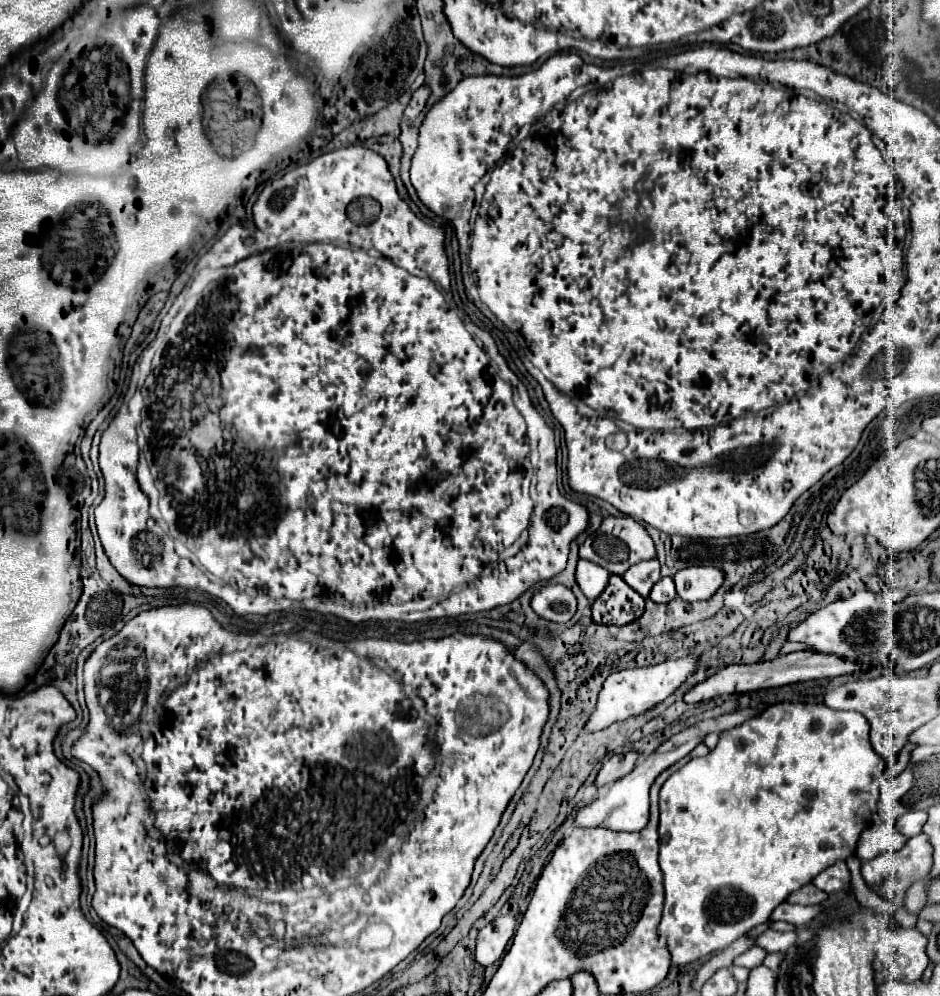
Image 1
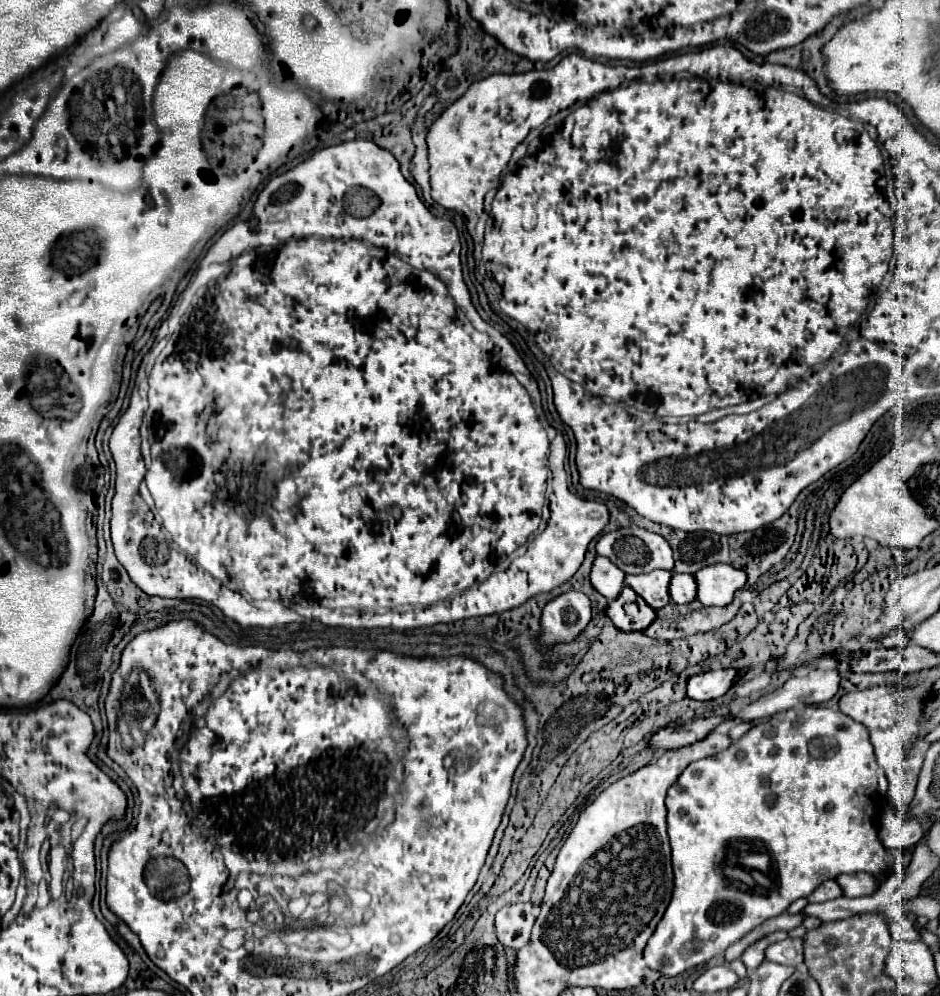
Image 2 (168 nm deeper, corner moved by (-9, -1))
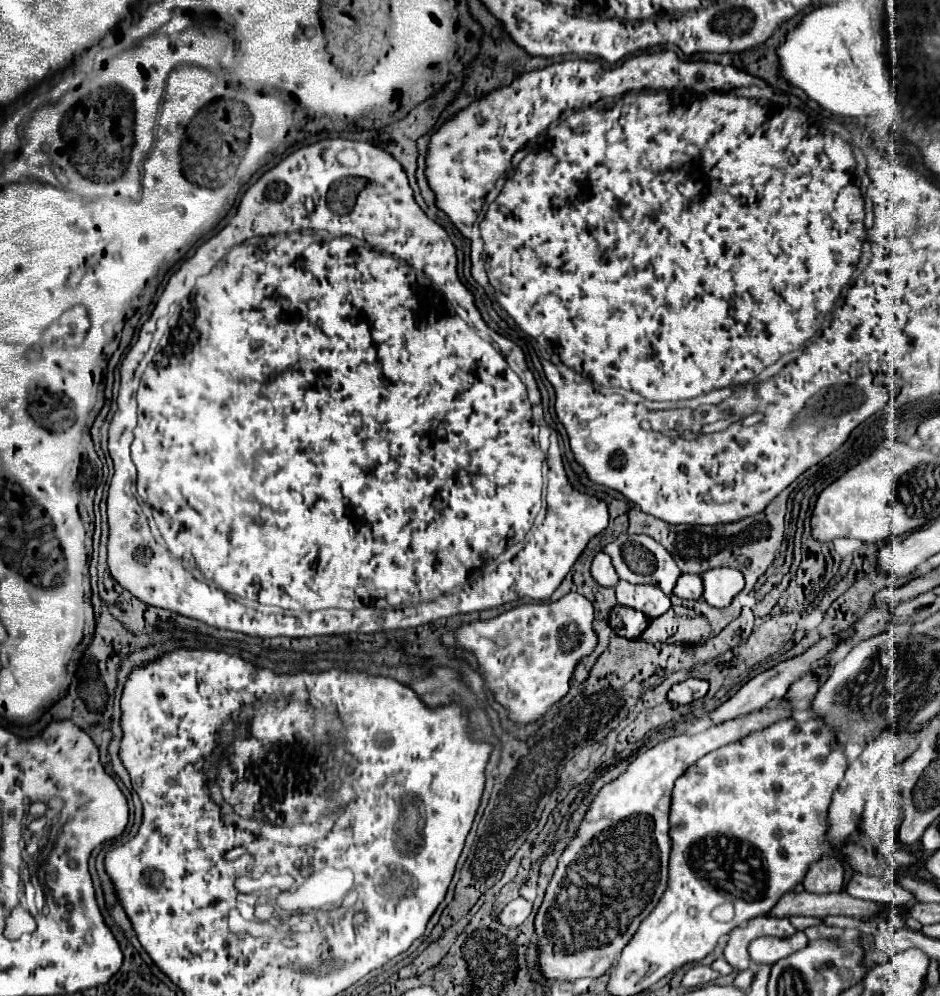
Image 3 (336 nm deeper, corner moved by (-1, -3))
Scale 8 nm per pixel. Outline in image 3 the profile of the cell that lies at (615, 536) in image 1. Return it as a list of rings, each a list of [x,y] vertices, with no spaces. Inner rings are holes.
[[[619,535],[603,551],[607,555],[611,555],[613,567],[617,571],[619,579],[623,579],[627,583],[637,583],[637,585],[657,583],[657,587],[665,595],[673,593],[673,587],[675,587],[675,583],[677,583],[677,579],[681,575],[681,569],[677,567],[677,563],[669,555],[669,551],[661,543],[657,543],[655,539],[651,539],[647,535]]]

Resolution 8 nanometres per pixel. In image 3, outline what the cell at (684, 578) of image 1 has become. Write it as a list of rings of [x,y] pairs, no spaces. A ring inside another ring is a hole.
[[[719,567],[705,571],[703,575],[703,599],[713,607],[727,607],[733,597],[745,587],[743,573],[731,567]]]

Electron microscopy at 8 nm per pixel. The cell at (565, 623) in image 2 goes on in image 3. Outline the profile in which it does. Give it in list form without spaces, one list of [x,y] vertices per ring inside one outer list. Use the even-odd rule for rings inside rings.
[[[571,591],[555,603],[525,603],[507,613],[501,613],[493,619],[477,619],[461,623],[457,629],[449,629],[441,635],[441,645],[451,649],[461,649],[471,653],[479,663],[481,679],[487,691],[493,693],[493,699],[507,711],[507,719],[515,725],[529,725],[541,719],[549,707],[559,703],[569,691],[569,679],[573,677],[575,667],[591,655],[599,639],[593,631],[593,605],[583,595]]]

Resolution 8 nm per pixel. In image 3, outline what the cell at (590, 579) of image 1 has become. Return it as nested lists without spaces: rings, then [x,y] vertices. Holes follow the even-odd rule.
[[[597,553],[595,555],[593,565],[591,565],[591,575],[603,587],[615,587],[617,581],[619,581],[619,577],[617,577],[617,573],[613,569],[611,557],[607,553]]]

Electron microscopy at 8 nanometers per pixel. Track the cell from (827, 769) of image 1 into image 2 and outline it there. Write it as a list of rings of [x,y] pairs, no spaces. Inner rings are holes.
[[[797,707],[791,711],[783,711],[781,715],[773,715],[769,723],[757,723],[751,727],[739,741],[731,743],[725,751],[705,757],[701,761],[691,763],[683,775],[669,787],[667,793],[667,833],[671,839],[671,855],[673,855],[673,873],[675,873],[675,889],[671,903],[659,921],[653,937],[649,939],[645,947],[645,961],[651,969],[661,971],[663,975],[675,977],[691,967],[697,967],[701,963],[707,963],[709,959],[721,955],[729,945],[739,941],[743,935],[753,931],[753,927],[761,925],[763,921],[777,917],[785,913],[785,909],[799,897],[807,897],[813,893],[823,881],[835,879],[843,873],[857,873],[867,871],[871,875],[879,875],[891,867],[889,853],[881,845],[877,831],[879,831],[879,817],[881,817],[881,803],[877,793],[877,773],[879,765],[875,761],[873,743],[869,739],[869,733],[865,727],[861,727],[857,721],[849,719],[839,709],[831,707]]]

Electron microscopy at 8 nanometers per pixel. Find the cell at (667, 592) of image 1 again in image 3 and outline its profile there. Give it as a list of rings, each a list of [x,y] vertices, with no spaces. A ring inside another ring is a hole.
[[[681,575],[673,593],[681,599],[701,599],[703,597],[701,575]]]

